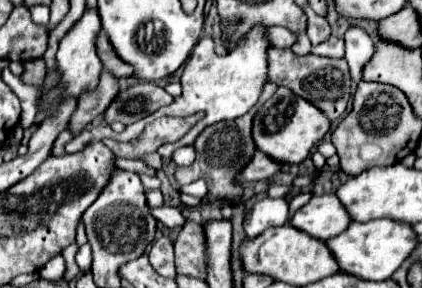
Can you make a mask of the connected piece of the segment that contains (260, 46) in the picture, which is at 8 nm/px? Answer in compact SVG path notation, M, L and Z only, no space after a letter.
M252 26L250 32L244 34L244 42L240 46L236 46L232 52L224 54L224 56L218 56L214 52L214 46L212 46L212 40L210 38L202 38L196 48L192 50L192 56L188 58L186 66L184 66L184 72L182 72L182 94L178 98L174 98L172 104L156 110L154 114L150 114L148 118L144 120L138 120L130 126L126 126L126 130L122 134L116 134L110 126L94 126L94 128L86 128L82 130L72 142L68 142L64 146L64 150L68 154L72 152L78 152L80 148L84 148L86 144L94 142L94 140L104 140L104 138L112 138L116 142L130 142L134 138L138 138L144 130L144 126L160 116L190 116L198 110L204 110L206 116L202 120L198 120L190 132L186 136L182 136L180 140L172 142L172 144L162 144L158 148L158 154L162 158L170 158L172 152L180 146L190 146L194 144L196 136L210 124L216 124L216 122L222 122L222 120L234 120L238 116L244 116L260 98L262 94L262 88L264 84L268 82L268 62L266 62L266 56L268 56L268 48L270 48L270 38L268 38L268 30L266 26Z

